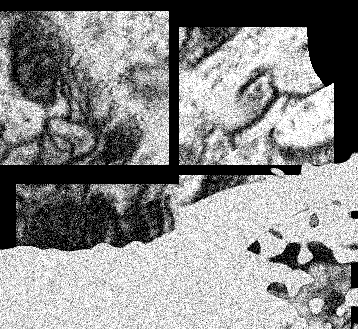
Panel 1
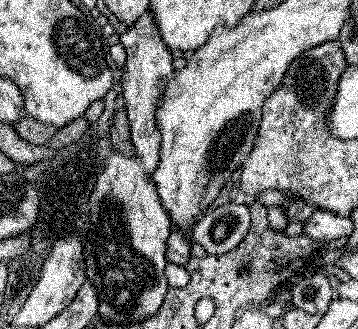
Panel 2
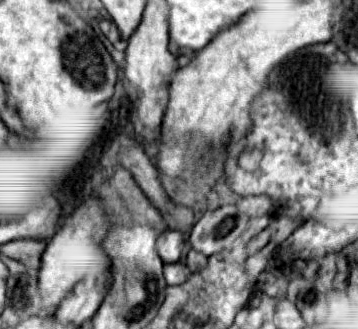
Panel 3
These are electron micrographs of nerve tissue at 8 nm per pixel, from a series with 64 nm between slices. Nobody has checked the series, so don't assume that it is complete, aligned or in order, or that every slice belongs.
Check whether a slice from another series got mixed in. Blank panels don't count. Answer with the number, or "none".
none

